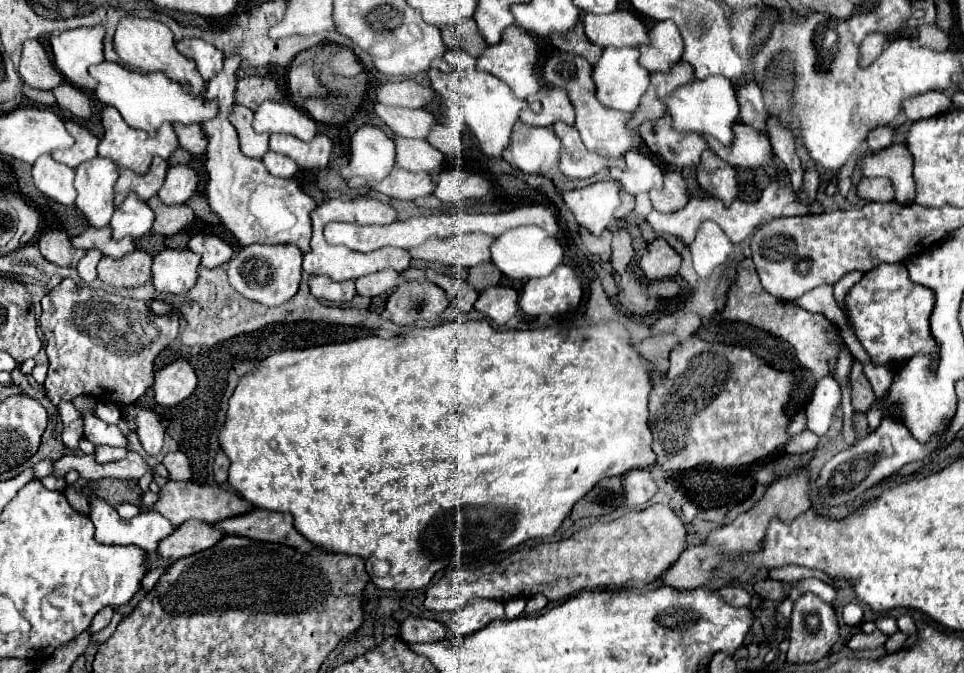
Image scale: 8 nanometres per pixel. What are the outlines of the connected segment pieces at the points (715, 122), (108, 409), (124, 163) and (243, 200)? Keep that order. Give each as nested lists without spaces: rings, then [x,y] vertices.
[[[709,76],[705,80],[693,80],[665,96],[667,110],[673,118],[673,126],[683,132],[697,132],[701,136],[713,136],[721,144],[729,146],[733,142],[733,124],[739,118],[739,104],[735,98],[735,88],[725,76]]]
[[[99,400],[99,402],[97,402],[97,406],[95,406],[95,416],[105,422],[112,422],[112,425],[118,424],[121,418],[119,408],[117,408],[113,402],[109,402],[109,400]]]
[[[105,106],[103,112],[101,112],[101,122],[103,122],[103,128],[105,128],[105,134],[103,134],[103,140],[99,142],[97,146],[97,154],[101,158],[109,158],[113,160],[117,166],[121,168],[127,168],[127,170],[133,170],[135,174],[143,174],[149,170],[149,164],[153,160],[153,156],[161,156],[161,158],[169,158],[177,148],[179,148],[179,142],[177,142],[177,136],[171,128],[171,124],[163,124],[163,128],[159,128],[157,134],[149,134],[145,130],[137,130],[137,128],[131,128],[123,122],[121,114],[115,112],[115,108],[111,106]]]
[[[227,54],[225,68],[213,76],[207,84],[205,100],[217,100],[219,112],[215,118],[205,120],[201,124],[201,130],[207,138],[207,150],[205,150],[205,170],[207,170],[207,202],[211,210],[221,218],[223,226],[233,232],[233,236],[241,242],[241,246],[247,244],[295,244],[303,254],[309,252],[309,240],[311,240],[311,208],[315,208],[315,202],[311,196],[307,196],[299,182],[293,180],[279,180],[277,176],[269,176],[265,164],[255,158],[243,156],[239,150],[239,138],[231,122],[227,120],[231,106],[233,106],[233,94],[237,88],[237,76],[235,70],[239,68],[241,60],[239,54]]]

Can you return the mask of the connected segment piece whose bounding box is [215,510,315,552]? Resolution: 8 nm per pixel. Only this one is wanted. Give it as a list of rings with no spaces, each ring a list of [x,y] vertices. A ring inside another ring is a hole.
[[[253,510],[235,518],[225,518],[217,522],[215,528],[227,534],[247,536],[261,542],[283,544],[295,548],[297,552],[311,552],[315,548],[315,544],[311,544],[305,536],[295,532],[293,516],[273,512],[273,510]]]

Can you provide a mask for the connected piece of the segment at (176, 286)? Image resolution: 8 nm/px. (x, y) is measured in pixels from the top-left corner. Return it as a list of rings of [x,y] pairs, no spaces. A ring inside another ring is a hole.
[[[165,248],[153,262],[153,286],[157,292],[185,294],[197,282],[199,254],[191,250]]]

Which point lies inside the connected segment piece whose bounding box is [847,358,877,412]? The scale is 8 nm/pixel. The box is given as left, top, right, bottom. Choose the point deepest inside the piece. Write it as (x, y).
(862, 397)

